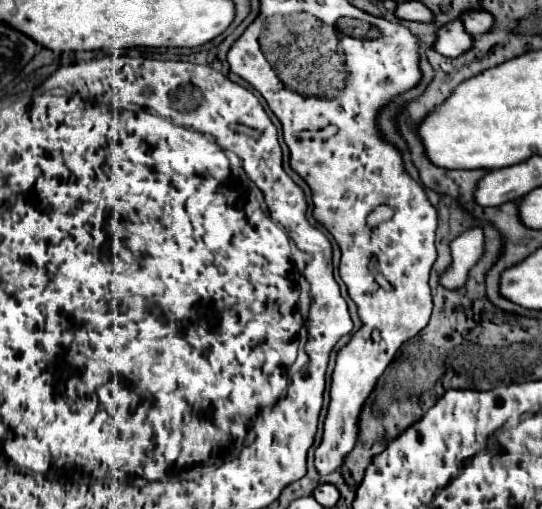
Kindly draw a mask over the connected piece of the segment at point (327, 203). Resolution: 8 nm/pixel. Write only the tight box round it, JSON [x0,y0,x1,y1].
[228,17,436,475]

